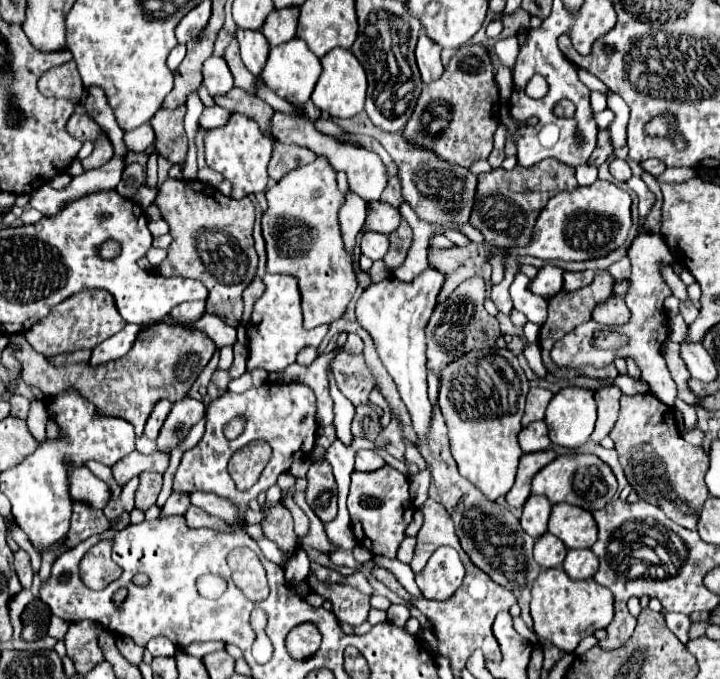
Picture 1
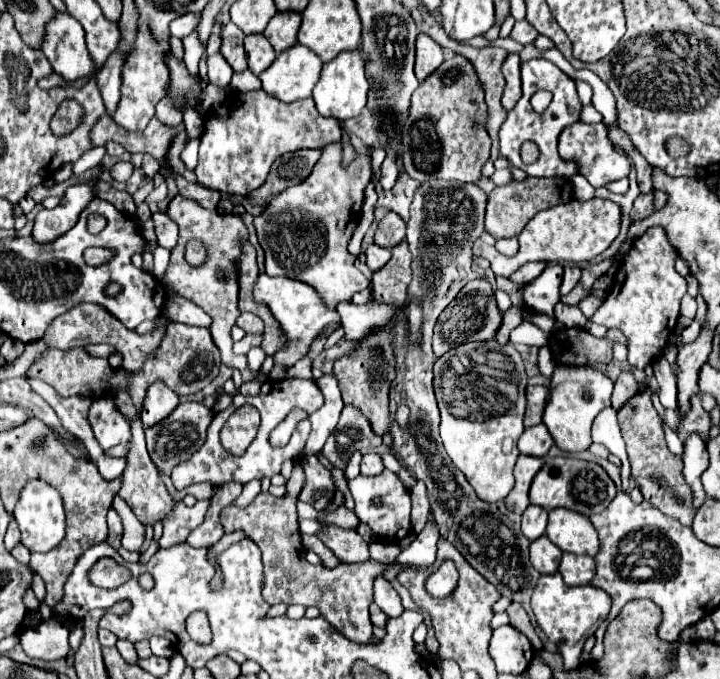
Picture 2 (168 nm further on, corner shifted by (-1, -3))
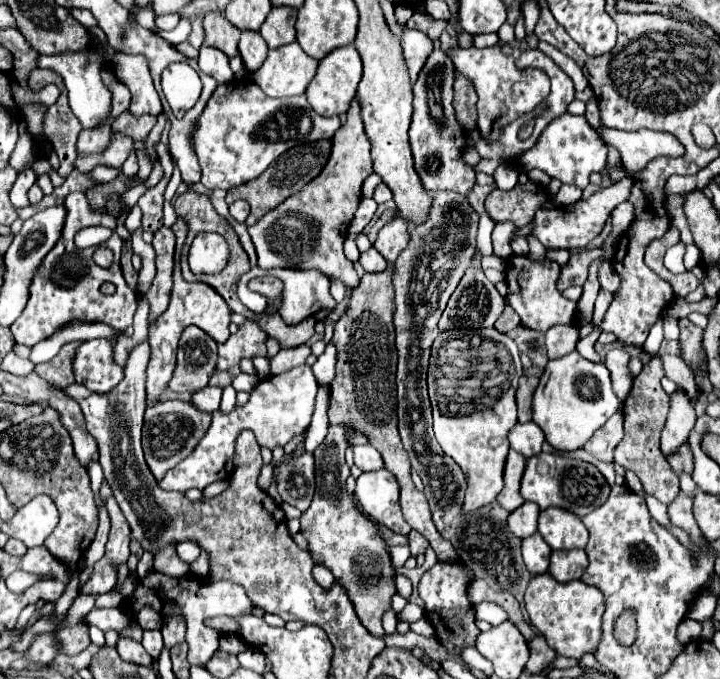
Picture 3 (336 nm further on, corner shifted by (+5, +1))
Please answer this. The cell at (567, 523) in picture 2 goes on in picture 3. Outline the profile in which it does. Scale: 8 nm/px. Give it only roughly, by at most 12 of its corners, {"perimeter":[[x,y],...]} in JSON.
{"perimeter":[[561,508],[539,514],[553,550],[585,548],[585,524]]}

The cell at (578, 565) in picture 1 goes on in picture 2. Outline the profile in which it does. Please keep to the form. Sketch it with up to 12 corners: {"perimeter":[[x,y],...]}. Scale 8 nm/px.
{"perimeter":[[565,552],[559,574],[567,586],[589,584],[595,560]]}

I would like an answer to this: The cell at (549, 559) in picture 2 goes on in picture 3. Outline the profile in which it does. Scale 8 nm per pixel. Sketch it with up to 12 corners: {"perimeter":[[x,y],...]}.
{"perimeter":[[533,534],[521,542],[527,570],[547,572],[551,548]]}

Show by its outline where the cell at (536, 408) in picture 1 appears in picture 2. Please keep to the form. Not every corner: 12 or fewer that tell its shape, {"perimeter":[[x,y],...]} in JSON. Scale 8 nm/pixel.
{"perimeter":[[527,386],[525,428],[543,418],[549,388]]}

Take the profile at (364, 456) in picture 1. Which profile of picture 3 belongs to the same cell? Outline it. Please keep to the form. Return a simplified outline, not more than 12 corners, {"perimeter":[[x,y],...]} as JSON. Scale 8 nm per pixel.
{"perimeter":[[371,444],[353,446],[355,466],[363,472],[383,468]]}

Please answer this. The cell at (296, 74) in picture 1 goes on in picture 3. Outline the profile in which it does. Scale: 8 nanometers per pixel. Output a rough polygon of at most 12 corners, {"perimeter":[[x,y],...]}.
{"perimeter":[[297,42],[269,50],[251,80],[269,96],[303,94],[317,60]]}

